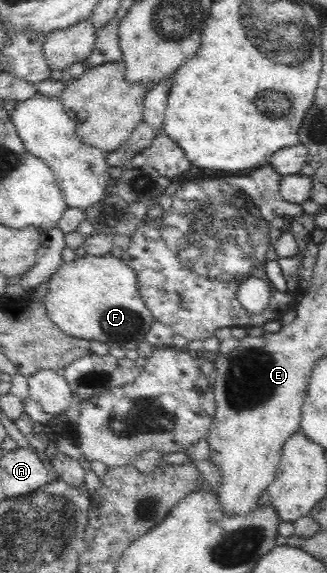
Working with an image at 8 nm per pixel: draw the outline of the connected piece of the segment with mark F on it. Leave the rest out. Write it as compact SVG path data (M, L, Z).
M87 254L83 257L76 257L71 262L65 262L49 278L48 293L43 298L43 302L46 303L48 318L64 334L72 338L103 342L110 348L120 346L126 350L136 349L145 339L150 325L155 321L139 294L137 275L132 267L110 254L98 257Z

